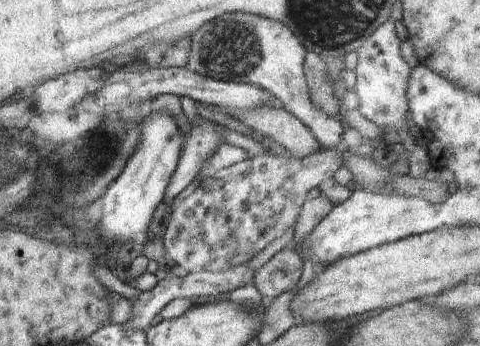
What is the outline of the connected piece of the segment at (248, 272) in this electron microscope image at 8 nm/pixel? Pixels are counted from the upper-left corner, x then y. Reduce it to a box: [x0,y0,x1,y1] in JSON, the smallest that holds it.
[124,264,253,330]

